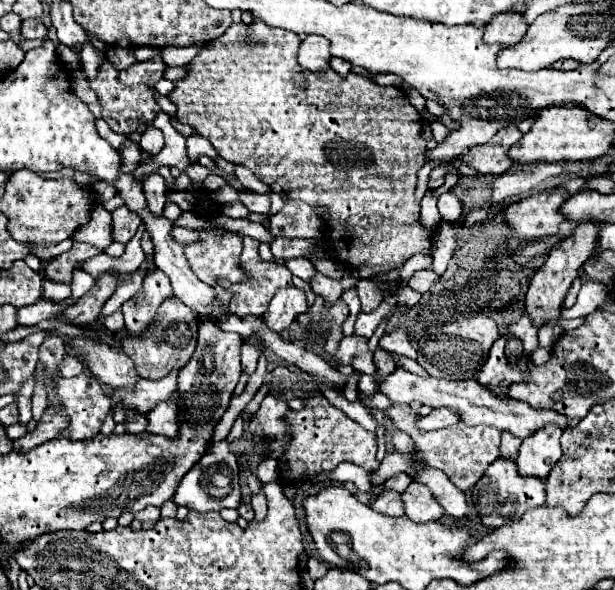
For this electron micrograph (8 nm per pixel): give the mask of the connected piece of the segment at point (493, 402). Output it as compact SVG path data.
M398 368L394 374L380 380L378 390L384 392L396 404L410 404L418 400L420 404L426 404L430 408L450 408L450 410L456 410L456 414L460 416L460 422L468 426L476 426L476 424L496 426L498 430L502 432L506 430L518 438L528 438L536 430L540 430L540 426L546 426L546 424L556 424L562 430L566 430L570 422L568 418L564 418L564 414L556 414L552 410L536 410L528 406L526 402L516 402L510 398L496 398L490 390L480 386L474 378L470 380L440 380L432 376L422 378L422 376L416 376L416 374L410 374Z

